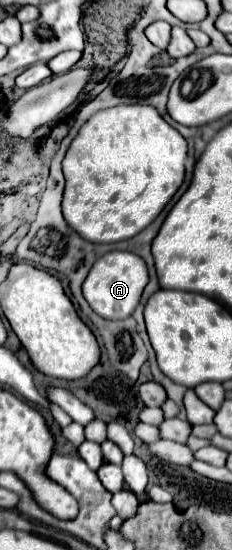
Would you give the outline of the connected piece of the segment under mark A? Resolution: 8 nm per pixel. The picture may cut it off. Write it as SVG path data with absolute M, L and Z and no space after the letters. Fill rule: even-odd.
M108 252L96 260L88 278L82 284L82 290L84 298L98 316L106 320L124 320L138 306L146 284L148 284L148 270L140 256L132 252Z

